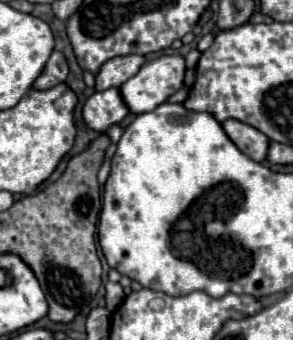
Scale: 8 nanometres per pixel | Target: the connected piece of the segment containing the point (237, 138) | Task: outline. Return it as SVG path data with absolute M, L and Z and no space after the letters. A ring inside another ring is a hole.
M224 120L222 122L222 128L226 130L228 138L246 154L250 156L252 160L256 162L262 162L266 158L266 152L268 152L268 136L264 136L260 130L240 122L240 120Z

